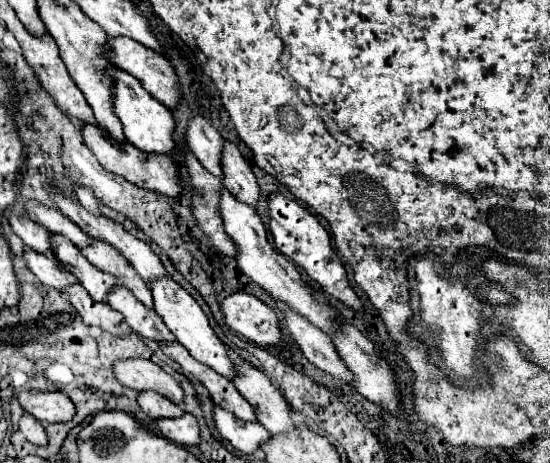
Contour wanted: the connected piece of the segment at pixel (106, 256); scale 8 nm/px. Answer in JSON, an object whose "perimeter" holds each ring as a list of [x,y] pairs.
{"perimeter":[[[89,240],[89,248],[85,248],[83,254],[95,268],[115,276],[117,282],[127,290],[131,290],[133,296],[141,300],[145,308],[153,310],[151,290],[145,288],[141,280],[137,280],[137,272],[133,272],[133,268],[129,268],[129,264],[125,264],[125,260],[121,260],[121,256],[117,256],[117,252],[109,248],[109,244],[101,244],[101,240]]]}

